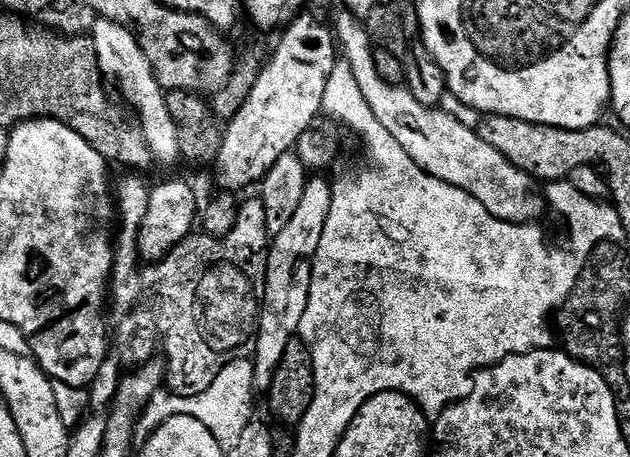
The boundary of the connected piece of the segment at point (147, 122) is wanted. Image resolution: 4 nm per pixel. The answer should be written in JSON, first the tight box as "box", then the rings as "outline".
{"box":[92,17,179,163],"outline":[[[98,17],[94,21],[92,32],[98,68],[102,70],[107,80],[115,79],[118,82],[118,91],[126,98],[126,103],[132,110],[138,111],[137,126],[142,132],[142,139],[149,147],[151,156],[162,163],[179,158],[178,134],[172,115],[168,113],[166,92],[163,91],[160,81],[154,76],[152,65],[140,49],[136,37],[128,29],[116,25],[112,21]]]}

